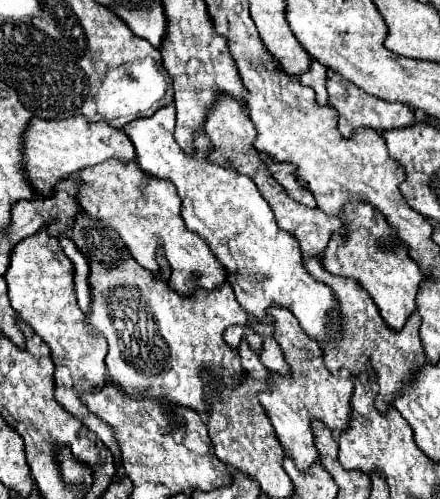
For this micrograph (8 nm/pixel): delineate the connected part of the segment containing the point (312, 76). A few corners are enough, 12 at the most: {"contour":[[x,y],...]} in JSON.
{"contour":[[312,59],[298,77],[316,91],[316,101],[328,105],[326,67]]}

